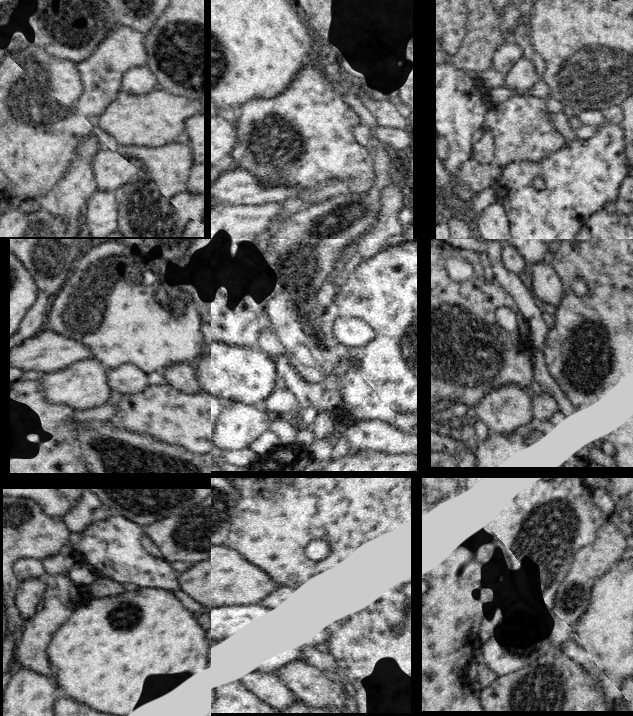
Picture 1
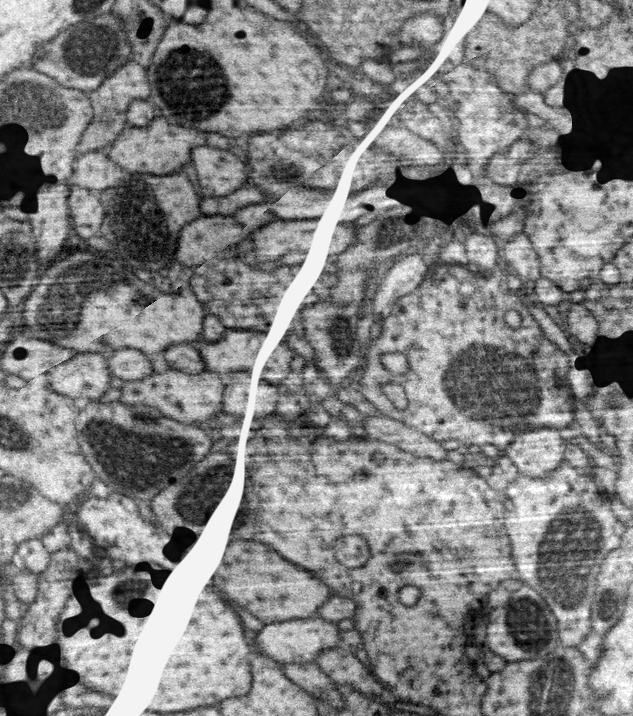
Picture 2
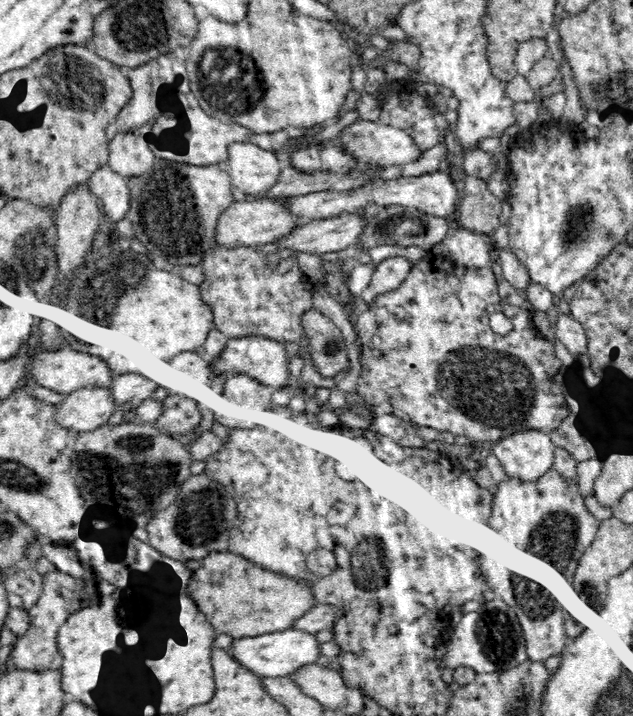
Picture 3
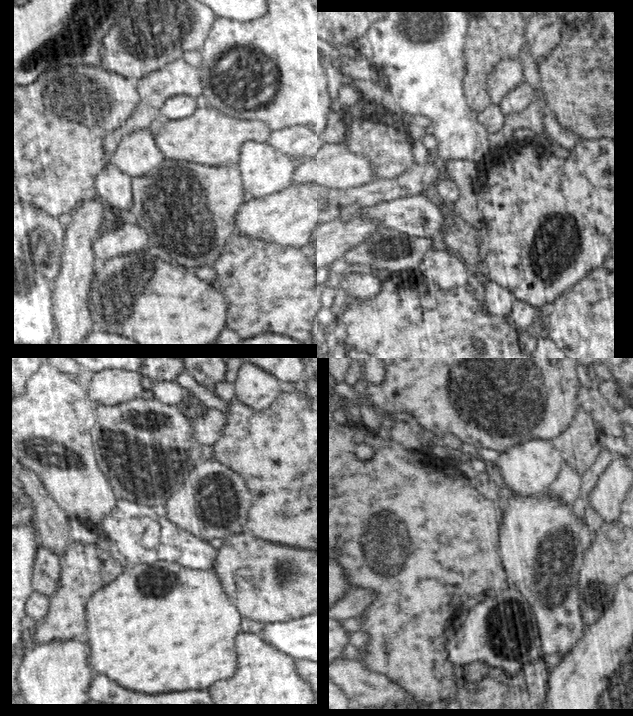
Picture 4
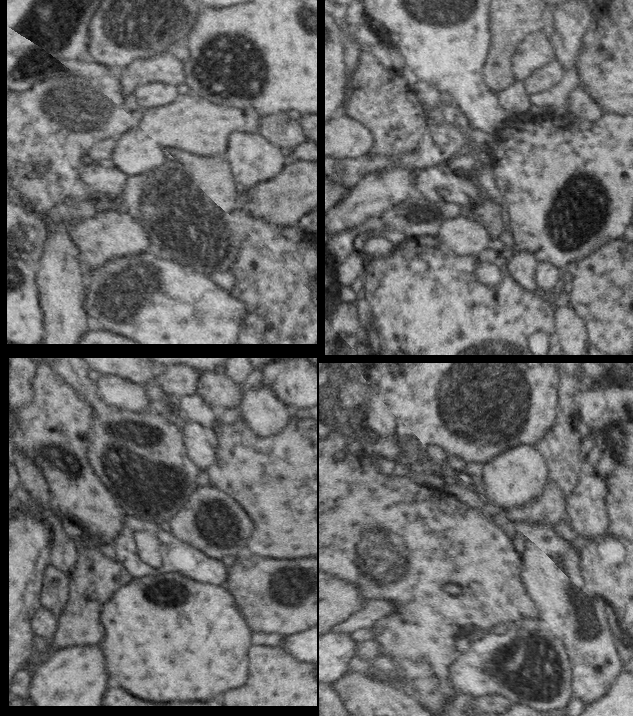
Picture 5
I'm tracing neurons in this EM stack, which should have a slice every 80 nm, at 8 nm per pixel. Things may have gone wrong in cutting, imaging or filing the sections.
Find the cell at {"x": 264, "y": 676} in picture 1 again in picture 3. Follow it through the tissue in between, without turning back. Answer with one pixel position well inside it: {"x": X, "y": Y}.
{"x": 307, "y": 712}

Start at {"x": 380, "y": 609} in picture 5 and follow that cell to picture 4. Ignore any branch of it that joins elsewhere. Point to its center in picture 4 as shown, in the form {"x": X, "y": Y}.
{"x": 357, "y": 603}

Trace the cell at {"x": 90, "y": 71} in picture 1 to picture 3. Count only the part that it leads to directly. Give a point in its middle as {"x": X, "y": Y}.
{"x": 150, "y": 83}

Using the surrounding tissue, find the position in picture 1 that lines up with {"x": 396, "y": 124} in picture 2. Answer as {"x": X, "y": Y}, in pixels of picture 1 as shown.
{"x": 354, "y": 113}

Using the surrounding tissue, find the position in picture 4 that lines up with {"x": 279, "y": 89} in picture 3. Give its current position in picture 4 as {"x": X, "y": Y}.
{"x": 289, "y": 81}

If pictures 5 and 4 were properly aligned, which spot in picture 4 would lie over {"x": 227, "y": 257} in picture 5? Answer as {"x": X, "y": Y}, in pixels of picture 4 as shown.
{"x": 216, "y": 256}

